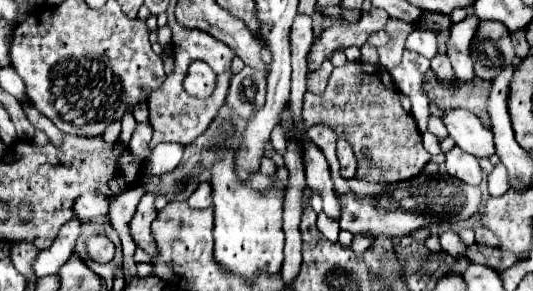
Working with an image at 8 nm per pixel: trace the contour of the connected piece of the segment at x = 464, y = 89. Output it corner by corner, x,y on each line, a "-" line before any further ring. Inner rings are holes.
430,72
430,84
426,86
426,92
430,100
436,100
442,110
446,108
468,108
474,112
486,128
490,128
488,120
488,94
490,94
490,82
484,82
482,78
474,78
470,82
460,82
458,92
450,92
448,88
440,86

